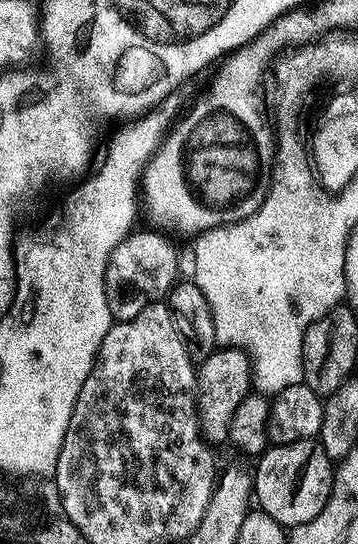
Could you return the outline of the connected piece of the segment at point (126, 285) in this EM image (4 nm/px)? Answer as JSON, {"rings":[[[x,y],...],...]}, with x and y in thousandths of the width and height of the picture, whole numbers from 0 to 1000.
{"rings":[[[366,425],[302,474],[296,546],[310,583],[321,590],[380,585],[380,577],[391,577],[402,563],[439,559],[472,546],[500,507],[497,463],[469,436],[450,434],[441,426]]]}

